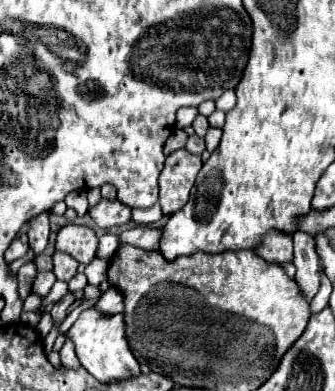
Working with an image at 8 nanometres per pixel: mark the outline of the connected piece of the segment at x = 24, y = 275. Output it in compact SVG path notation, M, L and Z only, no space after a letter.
M33 261L25 263L19 271L17 271L17 279L19 279L19 295L21 299L27 299L27 295L31 293L31 285L35 281L35 275L37 275L37 267Z

